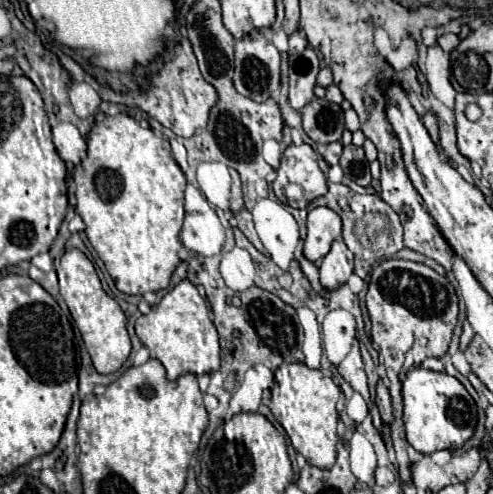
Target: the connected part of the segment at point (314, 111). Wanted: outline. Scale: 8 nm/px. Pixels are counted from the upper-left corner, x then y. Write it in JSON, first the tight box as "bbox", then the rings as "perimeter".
{"bbox":[303,98,345,144],"perimeter":[[[313,98],[305,108],[303,108],[303,128],[309,134],[311,140],[317,144],[331,144],[341,140],[341,132],[345,130],[345,120],[343,120],[343,108],[339,104],[329,102],[327,98]]]}

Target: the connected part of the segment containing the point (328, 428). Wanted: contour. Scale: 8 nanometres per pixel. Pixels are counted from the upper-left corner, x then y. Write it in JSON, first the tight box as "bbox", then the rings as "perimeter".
{"bbox":[271,362,341,470],"perimeter":[[[303,362],[281,364],[275,370],[275,386],[271,390],[271,412],[285,428],[287,436],[291,438],[293,448],[305,456],[305,460],[321,470],[327,470],[335,464],[337,458],[337,400],[341,396],[339,386],[325,376],[321,370],[311,370]]]}

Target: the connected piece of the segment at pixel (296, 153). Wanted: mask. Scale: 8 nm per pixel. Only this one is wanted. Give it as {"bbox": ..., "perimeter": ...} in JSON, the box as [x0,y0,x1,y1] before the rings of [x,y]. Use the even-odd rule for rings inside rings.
{"bbox":[273,144,327,208],"perimeter":[[[291,144],[285,148],[281,156],[281,164],[277,168],[277,178],[273,180],[275,196],[293,208],[306,208],[311,200],[323,196],[327,190],[327,178],[317,164],[317,154],[309,144]],[[289,182],[299,184],[303,196],[299,199],[287,200],[285,186]]]}

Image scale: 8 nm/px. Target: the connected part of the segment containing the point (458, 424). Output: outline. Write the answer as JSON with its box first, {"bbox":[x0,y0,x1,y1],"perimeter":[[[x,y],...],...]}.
{"bbox":[403,368,477,454],"perimeter":[[[413,368],[403,382],[403,422],[407,442],[421,454],[459,450],[475,432],[477,406],[465,386],[447,372]]]}

